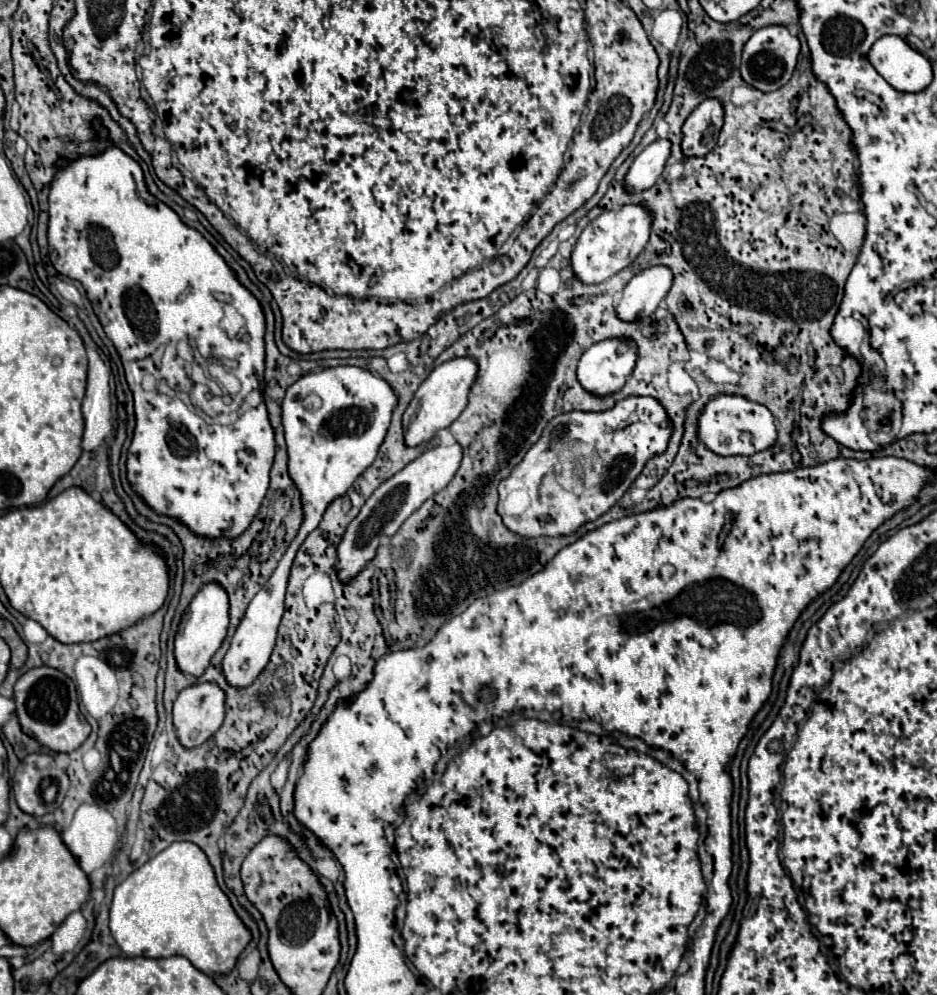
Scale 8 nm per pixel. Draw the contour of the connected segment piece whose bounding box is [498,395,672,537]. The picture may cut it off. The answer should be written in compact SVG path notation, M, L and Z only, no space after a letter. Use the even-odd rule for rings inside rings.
M630 395L618 401L612 409L592 413L592 411L570 411L556 415L544 429L540 441L526 453L522 463L512 471L512 475L500 481L500 503L498 513L504 525L522 537L558 537L572 535L584 523L604 515L638 479L646 461L654 455L666 451L672 435L672 423L666 409L654 397ZM566 441L586 441L594 445L604 461L604 481L600 487L590 487L582 495L562 489L554 477L554 463L558 451Z

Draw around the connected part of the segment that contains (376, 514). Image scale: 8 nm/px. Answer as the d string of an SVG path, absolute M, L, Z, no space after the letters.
M458 443L450 445L450 447L432 447L426 449L420 457L416 457L414 461L410 461L402 471L398 471L394 477L390 477L388 481L384 481L374 493L372 497L364 503L364 507L360 509L358 517L348 525L346 535L342 539L342 543L338 545L338 577L342 581L348 581L350 577L354 577L376 553L376 547L380 545L380 541L388 535L392 537L400 525L432 495L436 495L438 491L442 491L452 477L456 475L458 467L462 461L462 447Z

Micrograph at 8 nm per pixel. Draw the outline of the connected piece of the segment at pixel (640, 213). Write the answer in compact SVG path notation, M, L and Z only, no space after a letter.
M622 205L620 209L610 209L598 215L594 221L586 225L572 253L572 267L578 279L588 285L602 283L618 271L622 271L624 267L628 267L646 247L650 239L650 225L652 211L644 205Z

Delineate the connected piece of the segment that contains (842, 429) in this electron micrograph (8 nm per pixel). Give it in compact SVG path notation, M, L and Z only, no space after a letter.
M860 377L858 379L858 385L854 389L854 403L850 405L850 409L846 409L846 413L840 413L840 415L828 415L828 417L824 417L824 423L822 423L822 429L832 437L832 439L836 439L838 443L842 443L842 445L846 445L846 447L850 447L850 449L864 449L864 451L874 451L874 447L878 447L870 437L868 437L868 431L866 431L866 427L864 427L864 423L862 423L862 412L865 409L865 403L862 394L862 388L868 388L870 386L865 386L864 379Z

